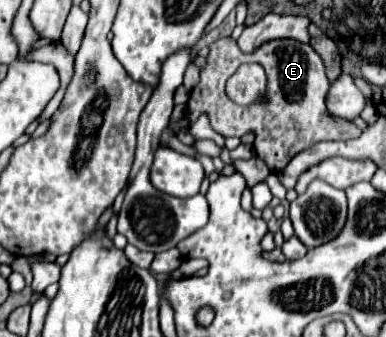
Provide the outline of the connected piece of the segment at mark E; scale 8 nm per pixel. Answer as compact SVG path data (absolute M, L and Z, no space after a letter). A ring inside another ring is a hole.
M222 37L210 45L206 67L200 71L200 83L190 91L186 119L190 125L206 113L210 125L222 137L242 137L248 131L256 135L254 151L270 167L272 173L280 173L294 155L312 147L318 141L342 141L360 137L360 129L352 121L332 117L324 105L328 93L328 77L320 55L306 43L294 39L274 39L260 45L252 53L242 53L234 39ZM242 63L260 63L266 71L266 91L262 101L252 105L236 105L224 91L230 75Z

